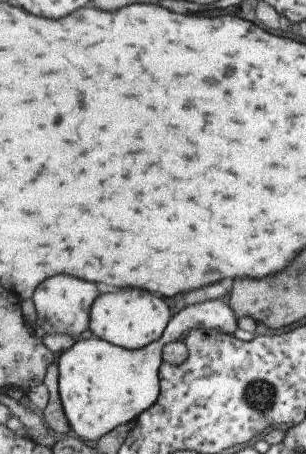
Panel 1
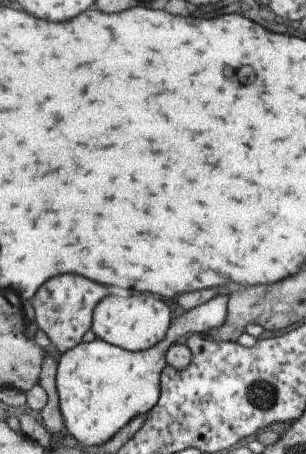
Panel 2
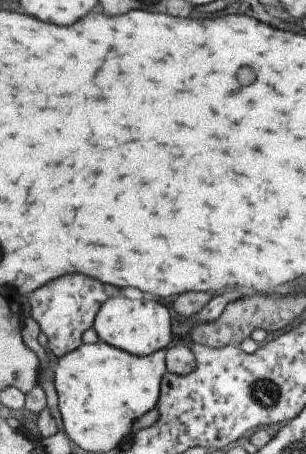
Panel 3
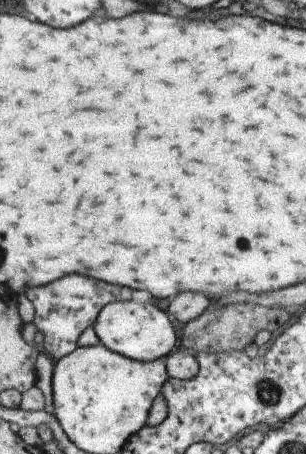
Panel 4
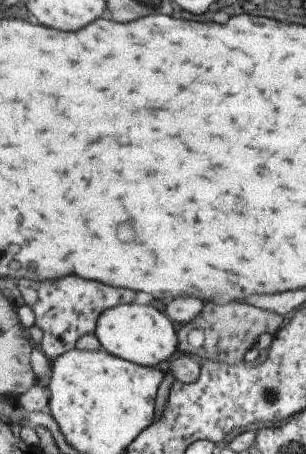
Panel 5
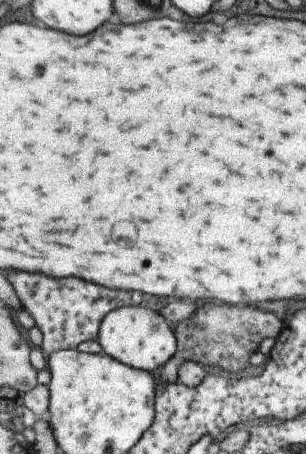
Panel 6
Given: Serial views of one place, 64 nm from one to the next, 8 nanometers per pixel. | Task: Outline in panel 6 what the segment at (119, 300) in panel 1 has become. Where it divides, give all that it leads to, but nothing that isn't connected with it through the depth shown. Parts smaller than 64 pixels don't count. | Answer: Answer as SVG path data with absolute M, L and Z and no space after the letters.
M133 306L133 308L121 308L117 312L111 312L103 320L103 330L99 336L99 342L105 350L105 356L113 356L115 360L141 370L141 372L159 372L175 354L177 354L177 338L163 314L143 308L143 306Z

